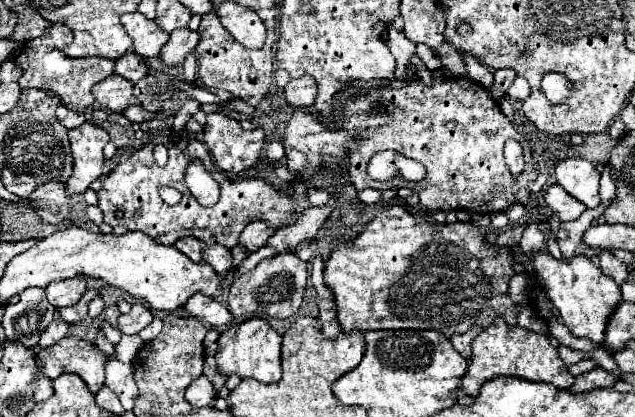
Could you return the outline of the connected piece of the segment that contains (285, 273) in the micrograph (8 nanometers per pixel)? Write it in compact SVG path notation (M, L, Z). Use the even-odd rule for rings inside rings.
M282 253L282 255L262 259L256 269L244 273L240 279L236 279L230 285L228 309L234 317L254 315L254 313L266 313L278 319L292 317L300 309L306 277L308 277L306 261L300 261L294 253Z

